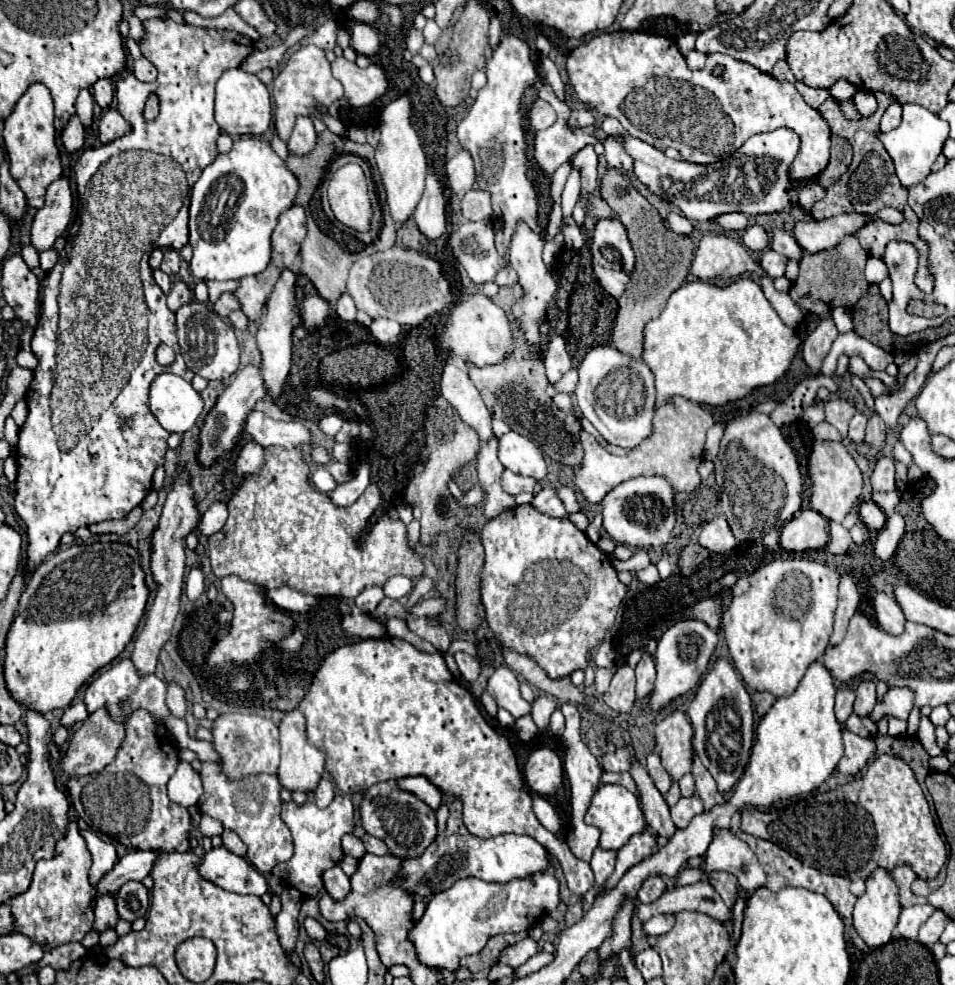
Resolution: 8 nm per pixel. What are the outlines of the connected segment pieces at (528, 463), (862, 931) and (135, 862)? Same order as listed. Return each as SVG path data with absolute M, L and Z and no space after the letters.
M508 431L498 439L498 459L504 469L510 469L516 475L538 479L533 494L537 495L541 491L540 479L546 477L546 463L542 451L532 441Z
M876 869L868 879L866 879L866 891L862 897L858 897L856 905L854 905L854 929L858 931L858 935L864 939L864 943L870 949L876 949L880 945L886 945L890 941L892 929L898 923L898 915L900 915L900 901L898 901L898 887L892 879L892 875L884 869Z
M130 851L128 855L118 859L112 867L112 873L106 873L96 883L96 899L116 893L128 881L142 881L150 873L158 855L158 851Z

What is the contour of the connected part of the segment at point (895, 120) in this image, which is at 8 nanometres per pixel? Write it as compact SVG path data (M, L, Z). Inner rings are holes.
M892 103L884 115L882 115L882 121L880 121L880 131L882 133L888 133L892 129L896 129L900 125L900 119L902 119L902 107L898 103Z

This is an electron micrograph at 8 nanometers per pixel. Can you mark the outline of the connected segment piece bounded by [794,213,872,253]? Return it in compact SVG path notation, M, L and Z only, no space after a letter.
M860 213L836 215L824 221L798 221L794 225L794 237L808 253L818 253L824 249L836 249L836 245L846 237L854 235L860 227L872 223L872 217Z

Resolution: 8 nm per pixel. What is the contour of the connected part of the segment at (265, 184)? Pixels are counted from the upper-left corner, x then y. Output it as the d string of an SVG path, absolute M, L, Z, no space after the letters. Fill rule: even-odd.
M250 135L234 139L232 151L218 155L214 163L204 167L200 179L190 191L190 245L194 251L194 257L190 261L192 275L200 281L228 281L262 273L270 263L272 231L278 223L280 213L288 211L294 205L296 191L296 177L288 171L286 163L274 153L270 143Z

